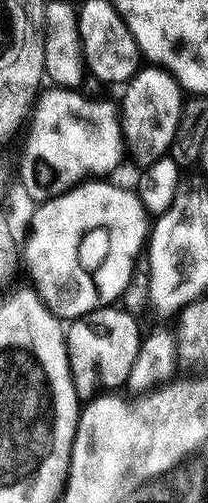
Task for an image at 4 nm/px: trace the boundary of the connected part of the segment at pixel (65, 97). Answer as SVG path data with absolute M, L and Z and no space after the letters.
M48 87L37 96L36 103L32 107L31 114L26 122L26 132L24 137L24 150L20 153L20 181L24 184L24 189L33 197L33 202L48 201L51 197L62 195L66 191L70 191L75 185L81 184L89 178L104 179L112 173L120 165L120 160L125 160L126 150L124 148L124 136L120 130L120 110L111 100L95 101L92 97L83 97L83 92L75 89L61 89L59 87Z

